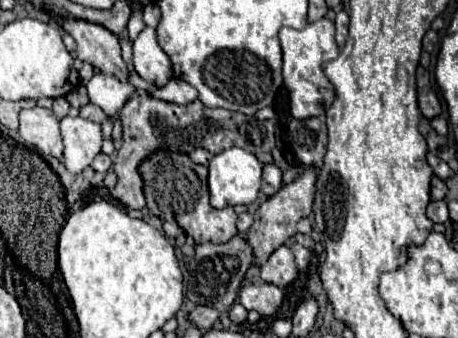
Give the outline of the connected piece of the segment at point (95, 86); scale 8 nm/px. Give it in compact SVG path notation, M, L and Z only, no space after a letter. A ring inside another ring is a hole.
M94 74L92 80L86 84L90 102L100 106L114 122L118 122L118 112L122 110L124 102L135 92L131 84L122 84L114 76L104 76L104 74Z

